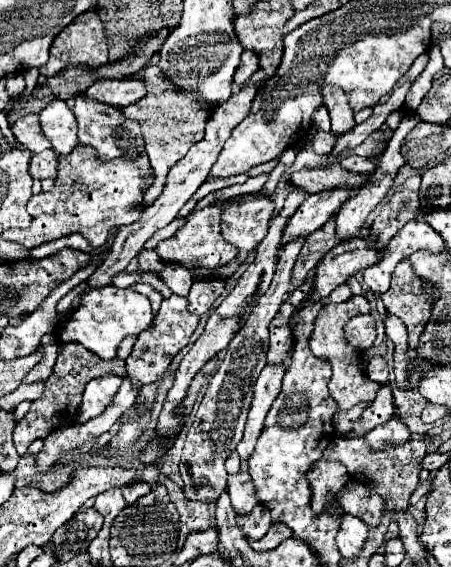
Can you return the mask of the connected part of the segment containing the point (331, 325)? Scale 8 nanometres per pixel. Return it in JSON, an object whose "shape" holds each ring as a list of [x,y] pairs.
{"shape":[[[353,295],[349,301],[343,301],[343,303],[327,303],[321,307],[319,315],[315,317],[313,333],[309,337],[309,349],[313,351],[313,355],[325,359],[333,369],[333,375],[329,381],[329,393],[337,403],[337,413],[347,411],[357,403],[373,401],[375,393],[381,389],[381,385],[369,383],[369,379],[365,377],[363,367],[361,367],[363,353],[359,349],[353,349],[345,337],[347,321],[357,315],[365,315],[365,313],[371,313],[371,307],[369,307],[369,301],[365,295]]]}

